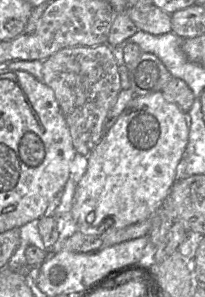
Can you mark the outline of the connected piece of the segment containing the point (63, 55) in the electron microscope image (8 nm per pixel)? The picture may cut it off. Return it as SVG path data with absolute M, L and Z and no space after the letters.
M108 44L68 47L43 61L42 82L53 89L68 124L73 146L82 156L88 156L105 135L104 122L122 90L113 49Z

